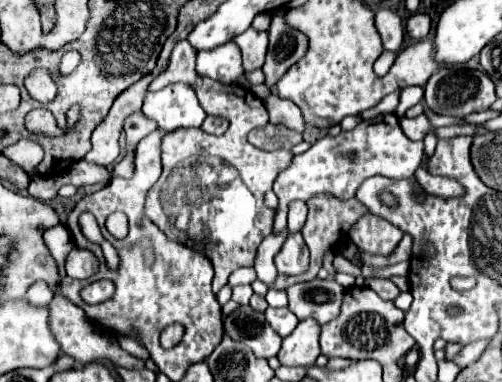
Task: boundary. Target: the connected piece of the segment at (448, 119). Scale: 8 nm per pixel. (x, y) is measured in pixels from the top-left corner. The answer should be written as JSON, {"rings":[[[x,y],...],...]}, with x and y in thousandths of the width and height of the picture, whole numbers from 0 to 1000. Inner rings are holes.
{"rings":[[[849,277],[845,280],[845,296],[855,309],[859,325],[867,330],[869,335],[882,332],[882,330],[930,325],[922,309],[867,298],[859,293]]]}

